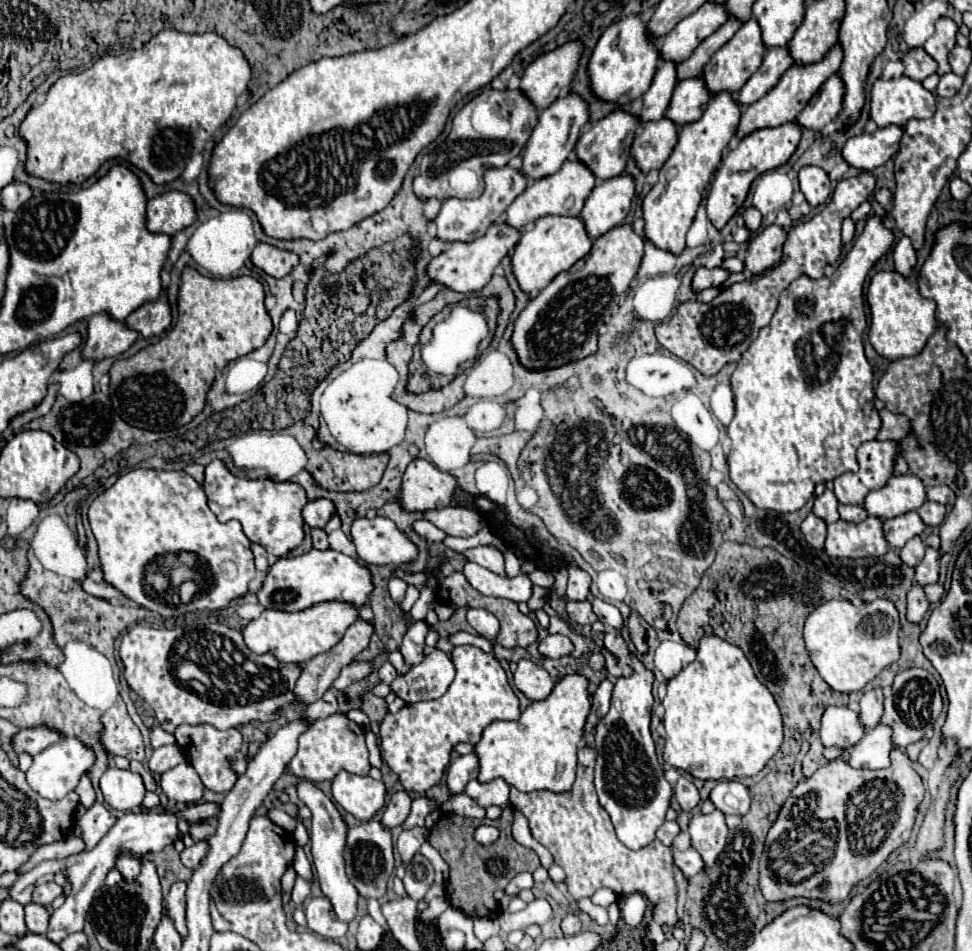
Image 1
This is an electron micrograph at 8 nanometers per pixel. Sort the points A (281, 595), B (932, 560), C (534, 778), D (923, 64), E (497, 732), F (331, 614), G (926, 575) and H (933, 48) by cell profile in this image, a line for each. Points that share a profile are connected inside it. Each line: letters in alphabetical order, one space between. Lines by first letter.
A
B G
C E
D
F
H

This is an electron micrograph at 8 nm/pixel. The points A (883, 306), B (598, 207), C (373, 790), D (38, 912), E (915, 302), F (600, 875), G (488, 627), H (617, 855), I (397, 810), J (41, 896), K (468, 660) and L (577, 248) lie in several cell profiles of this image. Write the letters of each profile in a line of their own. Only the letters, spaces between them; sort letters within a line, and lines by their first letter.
A E
B
C
D
F H
G
I
J
K
L

